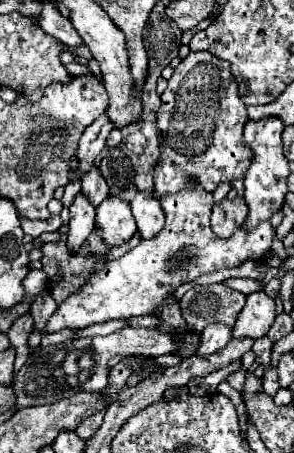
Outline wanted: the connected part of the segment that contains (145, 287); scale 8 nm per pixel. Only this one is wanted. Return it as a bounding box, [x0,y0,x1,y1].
[45,183,275,331]

